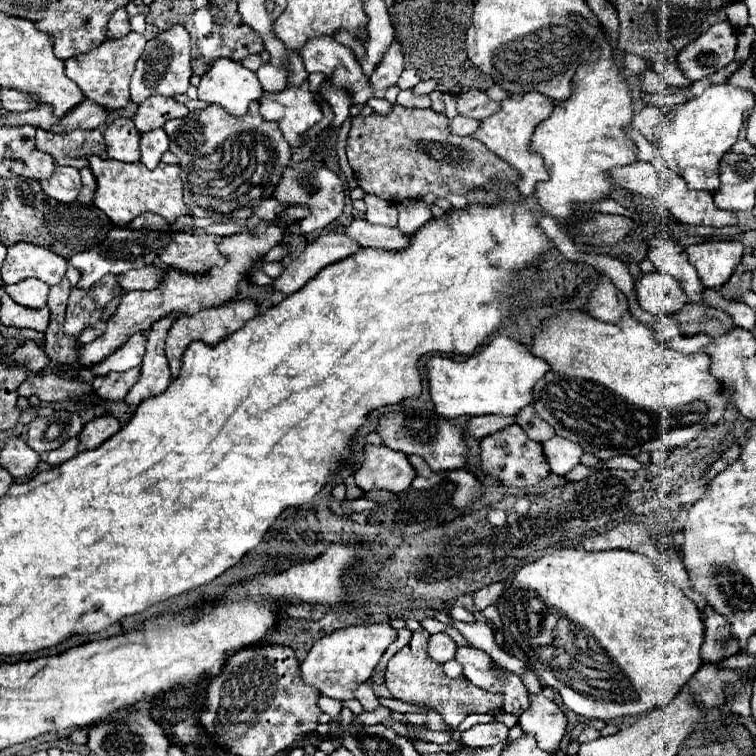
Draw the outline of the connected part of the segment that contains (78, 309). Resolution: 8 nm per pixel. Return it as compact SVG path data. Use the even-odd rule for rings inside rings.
M106 274L94 288L80 290L72 288L68 308L66 308L66 322L64 322L64 334L70 338L78 338L88 326L94 328L102 322L102 312L106 304L122 296L124 288L118 282L116 274Z

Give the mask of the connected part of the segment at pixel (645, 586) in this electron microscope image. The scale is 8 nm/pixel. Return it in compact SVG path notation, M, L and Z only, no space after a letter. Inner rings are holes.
M558 548L552 554L546 554L530 564L524 564L512 578L510 586L504 590L502 602L500 602L502 616L508 622L508 632L516 640L516 644L524 650L524 654L530 658L532 670L540 676L540 680L554 688L562 702L576 714L586 718L598 718L598 720L612 720L618 716L636 716L642 712L650 712L654 708L670 704L670 700L680 692L680 688L694 676L694 672L702 666L700 660L700 646L704 642L704 622L700 616L698 606L684 596L684 592L672 584L662 572L656 570L654 562L632 550L600 550L600 552L588 552L584 548Z

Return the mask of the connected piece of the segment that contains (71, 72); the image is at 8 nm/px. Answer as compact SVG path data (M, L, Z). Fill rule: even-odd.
M130 32L118 40L104 40L94 52L66 60L66 76L78 84L86 100L92 100L108 110L124 108L130 102L128 84L134 72L134 64L144 50L144 44L146 44L146 38L136 32Z

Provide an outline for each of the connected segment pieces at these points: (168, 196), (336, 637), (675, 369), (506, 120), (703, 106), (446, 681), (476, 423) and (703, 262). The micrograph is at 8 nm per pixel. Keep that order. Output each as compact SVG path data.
M90 156L90 170L96 176L98 190L94 194L94 206L98 206L116 226L126 226L142 212L162 214L170 224L180 216L188 214L188 206L182 198L182 180L178 164L160 162L154 170L148 170L142 162L118 162L118 160L102 160L100 156Z
M388 622L368 624L368 626L348 626L348 628L334 630L332 634L326 634L324 638L320 638L308 652L306 660L300 664L302 680L308 686L318 688L324 696L330 696L336 700L354 698L354 690L358 688L358 684L370 678L378 660L382 658L386 648L396 640L396 636L398 632Z
M562 310L540 324L540 330L532 336L530 352L550 364L550 372L532 388L536 414L544 418L558 436L580 444L584 452L600 460L686 446L690 440L696 440L704 428L716 424L728 404L718 380L708 372L712 362L708 354L682 354L660 344L654 332L636 322L634 316L622 318L620 324L608 324L592 318L584 310Z
M526 92L522 96L508 96L506 100L500 102L500 110L494 112L492 116L480 120L478 130L472 134L472 138L480 140L488 150L492 150L496 156L500 156L504 162L508 162L514 170L518 170L520 180L518 180L518 190L522 196L530 196L534 192L536 182L548 180L548 172L542 164L542 158L534 152L530 152L530 138L534 134L534 128L540 120L548 118L552 112L554 102L538 92Z
M712 84L702 96L696 96L678 108L672 108L662 116L662 134L658 138L658 148L666 166L682 176L688 188L696 190L718 190L718 164L720 158L738 140L738 132L744 124L744 114L754 106L754 94L746 88L732 84Z
M412 634L408 646L394 654L386 668L386 688L392 692L394 698L408 702L408 704L422 704L434 708L444 724L454 730L460 722L472 712L498 712L502 710L502 694L492 694L488 690L476 688L466 676L460 678L446 678L440 666L434 666L430 660L424 660L424 638L420 634Z
M474 416L470 418L468 422L468 428L466 428L466 436L470 438L484 438L486 434L492 434L492 432L498 432L510 424L514 424L514 416Z
M730 240L730 242L702 242L702 244L688 246L686 254L688 254L690 264L698 270L698 276L700 276L702 284L706 284L706 288L718 288L718 286L726 284L730 280L730 276L734 274L736 266L740 264L740 260L744 256L744 246L738 240Z

